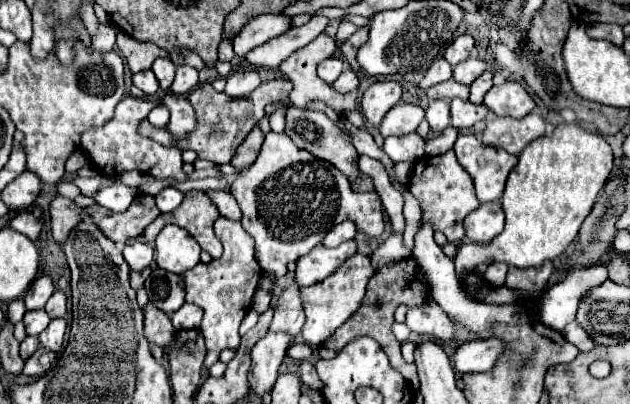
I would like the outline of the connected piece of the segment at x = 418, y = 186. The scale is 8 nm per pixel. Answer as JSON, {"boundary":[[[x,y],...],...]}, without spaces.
{"boundary":[[[448,150],[448,152],[440,154],[440,156],[424,156],[424,158],[420,158],[412,168],[408,190],[422,204],[424,220],[432,220],[434,230],[444,232],[444,236],[450,242],[460,242],[464,238],[462,220],[472,210],[476,210],[480,206],[480,202],[478,202],[478,198],[474,194],[470,174],[460,166],[460,162],[456,160],[454,150]]]}

